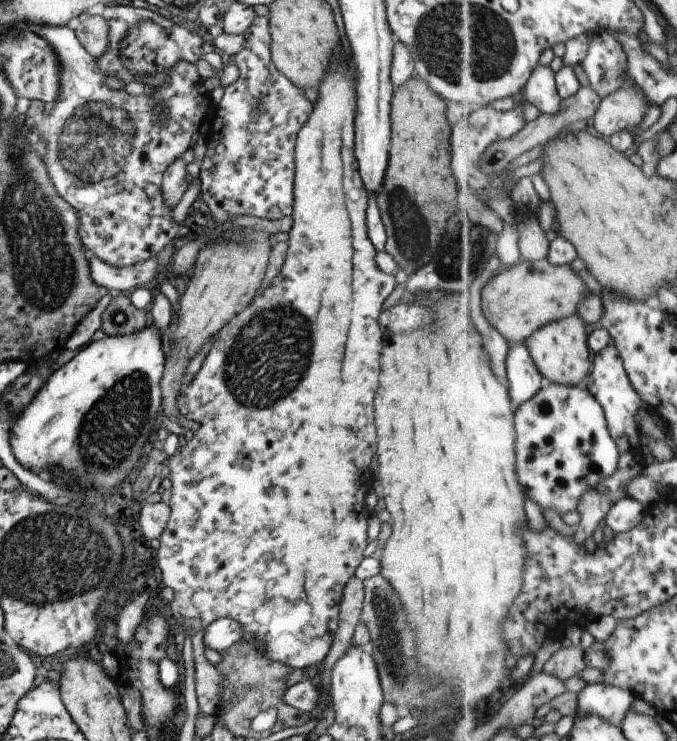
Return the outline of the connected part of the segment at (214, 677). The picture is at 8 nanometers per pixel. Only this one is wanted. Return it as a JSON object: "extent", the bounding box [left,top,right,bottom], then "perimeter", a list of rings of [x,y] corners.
{"extent":[191,629,220,715],"perimeter":[[[204,629],[196,631],[191,636],[192,658],[194,659],[195,696],[199,711],[203,715],[215,715],[220,702],[220,677],[213,664],[204,657]]]}

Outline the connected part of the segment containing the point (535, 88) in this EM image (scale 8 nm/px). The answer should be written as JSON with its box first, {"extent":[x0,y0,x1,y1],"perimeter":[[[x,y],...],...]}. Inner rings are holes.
{"extent":[523,66,561,114],"perimeter":[[[538,66],[533,72],[533,78],[527,82],[523,92],[524,98],[535,106],[539,112],[557,114],[561,104],[561,94],[557,90],[557,72],[548,66]]]}

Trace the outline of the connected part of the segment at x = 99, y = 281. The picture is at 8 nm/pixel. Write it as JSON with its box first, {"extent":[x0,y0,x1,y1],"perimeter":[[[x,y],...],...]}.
{"extent":[84,250,157,292],"perimeter":[[[84,250],[89,268],[89,278],[93,284],[117,292],[132,292],[137,286],[143,286],[153,280],[157,274],[157,262],[155,258],[145,260],[141,264],[115,267],[107,262],[101,262],[93,252]]]}

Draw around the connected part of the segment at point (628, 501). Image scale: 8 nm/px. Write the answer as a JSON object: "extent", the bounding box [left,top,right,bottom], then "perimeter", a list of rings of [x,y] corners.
{"extent":[604,496,645,534],"perimeter":[[[627,496],[614,503],[604,524],[609,526],[614,534],[633,530],[645,518],[643,509],[641,502]]]}

